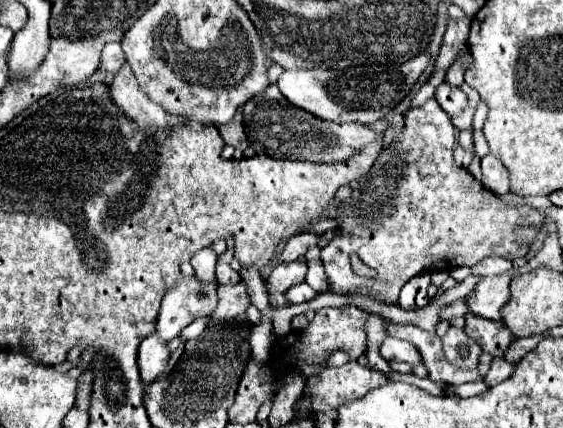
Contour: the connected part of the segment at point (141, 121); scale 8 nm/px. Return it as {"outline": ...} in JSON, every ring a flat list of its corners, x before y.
{"outline":[[125,63,119,69,115,81,111,83,111,97,125,111,125,115,129,115,141,127,145,125,147,127,173,127,177,123,185,123,183,117,167,113,159,103,151,101,139,89,129,63]]}

